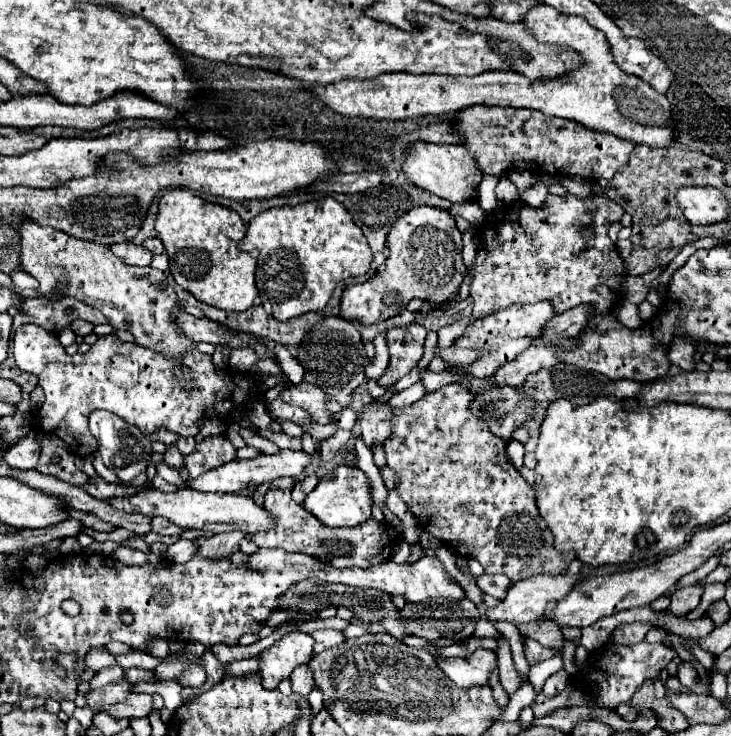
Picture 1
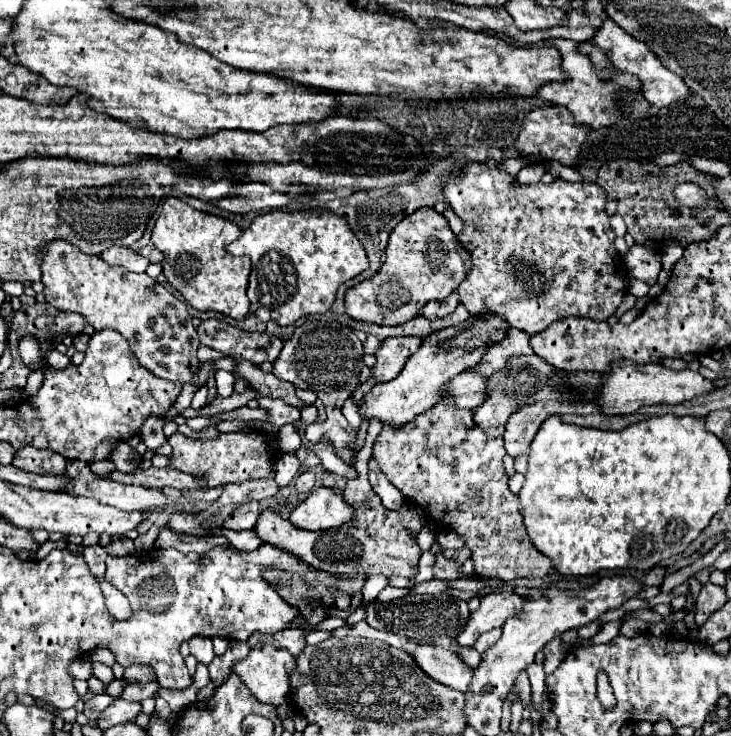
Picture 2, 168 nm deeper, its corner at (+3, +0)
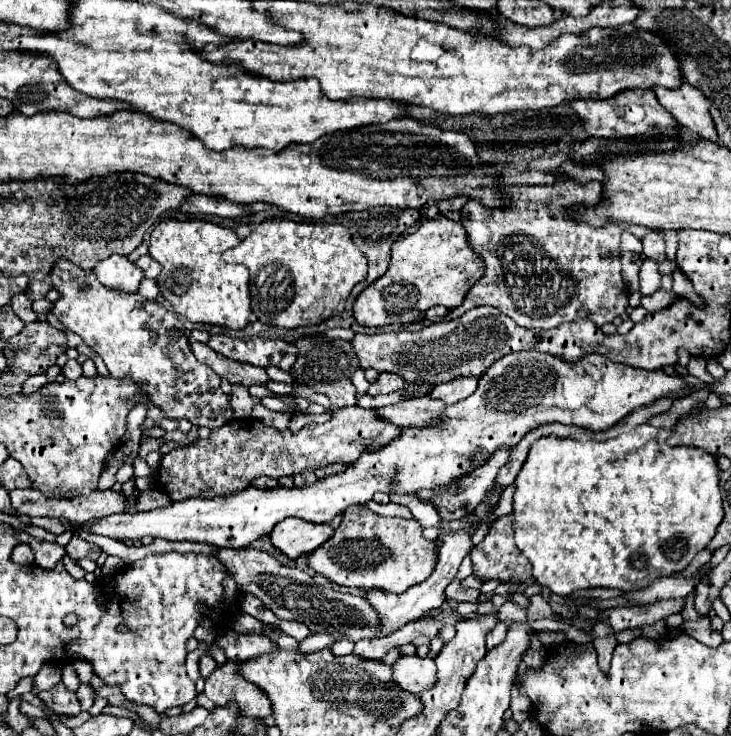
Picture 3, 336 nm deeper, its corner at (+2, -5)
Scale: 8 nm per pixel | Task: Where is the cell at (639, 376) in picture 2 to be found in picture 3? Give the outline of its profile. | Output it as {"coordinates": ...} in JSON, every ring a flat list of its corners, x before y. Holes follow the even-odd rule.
{"coordinates":[[518,351,510,353,502,359,498,359,478,381,478,389,460,401,458,405,450,405,444,409,444,415,440,417,440,423,432,423,426,427,402,427,400,437,388,443,386,447,370,447,364,449,362,455,346,467,346,471,336,475,326,475,318,479,314,485,302,485,302,487,274,487,274,489,256,489,246,487,238,493,224,495,224,497,190,497,184,501,176,501,168,507,160,507,148,513,116,513,86,525,80,525,78,529,108,535,112,539,142,539,146,535,150,537,162,537,170,541,204,541,218,547,248,547,252,541,260,539,262,535,268,535,274,525,286,517,298,517,312,523,330,523,336,515,342,515,352,505,366,505,376,491,384,493,400,493,400,495,414,495,422,489,436,489,442,485,448,485,464,475,468,475,472,469,484,465,494,451,506,447,514,447,528,431,532,431,538,425,544,423,564,423,564,425,576,425,590,431,604,431,616,425,620,419,624,419,634,409,648,405,660,397,666,397,670,393,680,391,686,387,686,383,678,375,666,375,662,369,658,371,644,371,644,369,632,369,622,363,614,363,608,357,602,355,586,355,578,359,576,363,568,363,560,357,554,357,550,353,542,351]]}

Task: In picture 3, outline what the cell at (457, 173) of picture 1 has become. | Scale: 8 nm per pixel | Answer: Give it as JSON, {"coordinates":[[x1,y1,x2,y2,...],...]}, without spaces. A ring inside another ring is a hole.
{"coordinates":[[560,181,554,185,512,185,504,187,512,199,510,207,486,209,480,201,468,201,460,215,460,223,468,233,468,241,476,253,482,255,486,271,468,291,466,299,474,305,492,305,510,315,526,329,554,329,560,323,574,319,592,319,598,327,612,323,628,307,628,291,620,275,620,235,622,229,586,229,570,219,572,205,594,205,602,193,600,181,580,185,574,181]]}

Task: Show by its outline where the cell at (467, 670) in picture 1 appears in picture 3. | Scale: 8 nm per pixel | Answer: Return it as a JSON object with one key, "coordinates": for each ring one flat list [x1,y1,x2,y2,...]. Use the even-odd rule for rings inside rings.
{"coordinates":[[400,657,392,665,392,683,408,693,422,693,422,689,430,689,434,685,434,661,432,657]]}

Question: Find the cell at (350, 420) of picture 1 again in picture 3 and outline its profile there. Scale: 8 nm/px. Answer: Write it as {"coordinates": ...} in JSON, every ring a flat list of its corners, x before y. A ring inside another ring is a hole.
{"coordinates":[[380,373,378,381,370,385,368,395,386,395,386,393,398,391,398,389,402,389,402,387,404,387,402,377,394,377,392,373]]}

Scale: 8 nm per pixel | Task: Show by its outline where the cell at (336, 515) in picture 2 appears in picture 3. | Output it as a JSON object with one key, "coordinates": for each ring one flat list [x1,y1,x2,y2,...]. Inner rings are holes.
{"coordinates":[[290,517,286,521,280,521,272,529,270,541,280,553,296,561,300,555,308,555,314,549,318,549,332,535,334,531,330,525,314,525,314,523,306,523,302,519]]}

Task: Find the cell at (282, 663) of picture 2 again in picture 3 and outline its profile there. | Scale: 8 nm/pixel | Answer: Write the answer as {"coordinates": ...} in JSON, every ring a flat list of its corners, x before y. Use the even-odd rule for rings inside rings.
{"coordinates":[[226,661,220,665,204,685,204,695,212,699,218,707,226,707,230,701,238,705,238,713,242,717,268,717,270,701,266,701,266,693,256,685,250,685,234,673,236,661]]}

